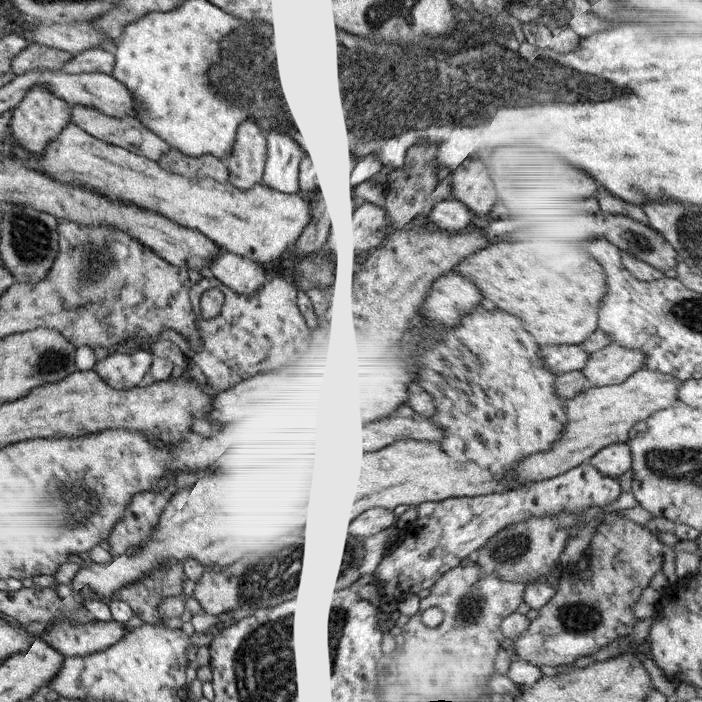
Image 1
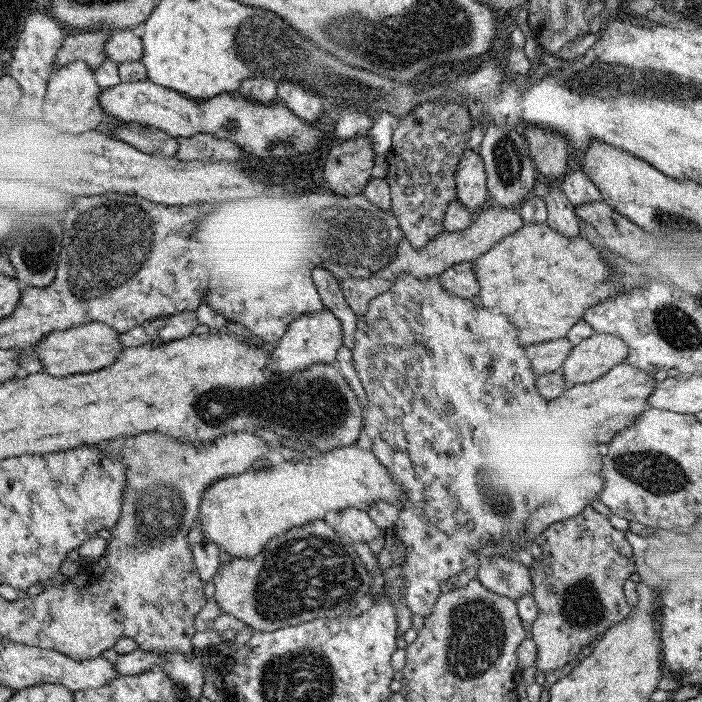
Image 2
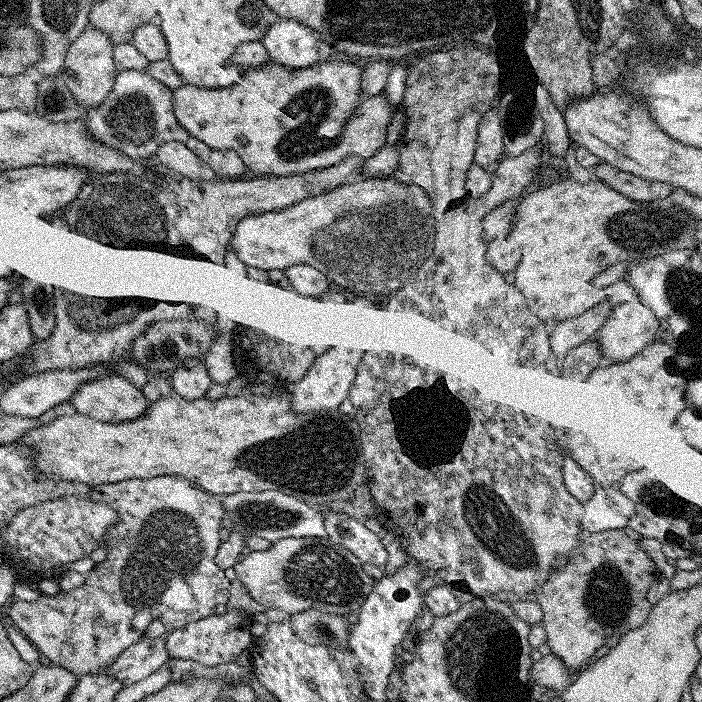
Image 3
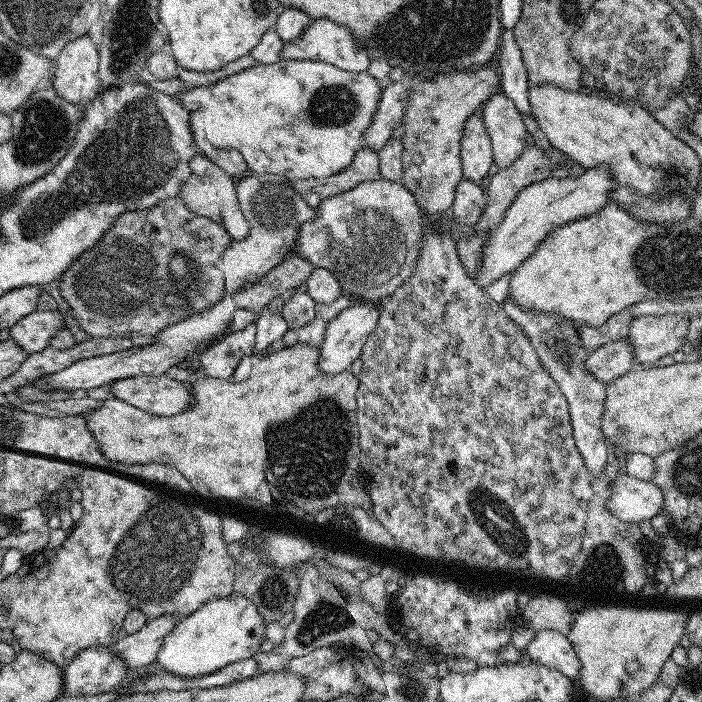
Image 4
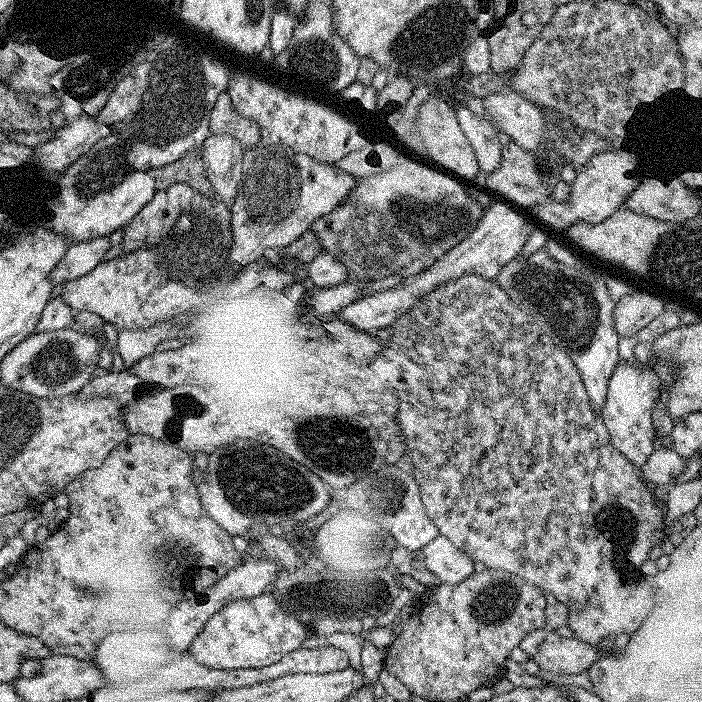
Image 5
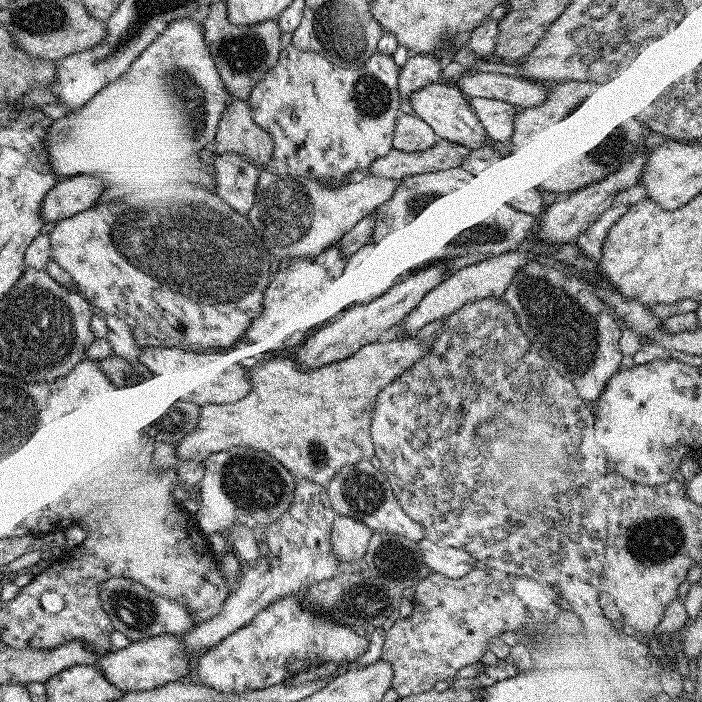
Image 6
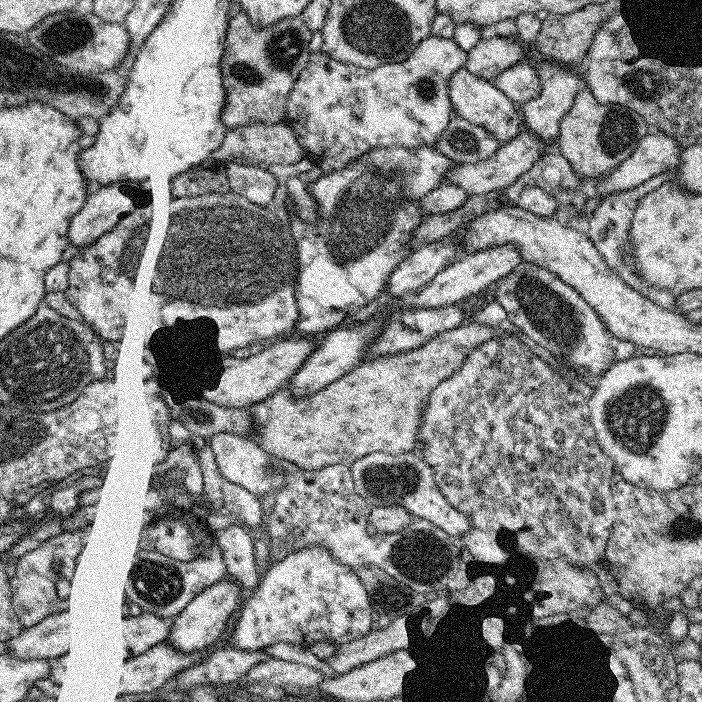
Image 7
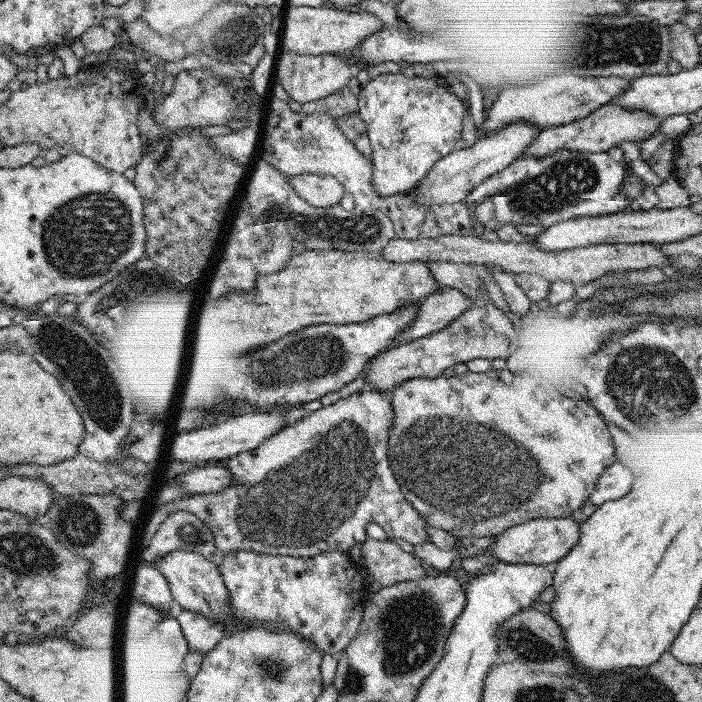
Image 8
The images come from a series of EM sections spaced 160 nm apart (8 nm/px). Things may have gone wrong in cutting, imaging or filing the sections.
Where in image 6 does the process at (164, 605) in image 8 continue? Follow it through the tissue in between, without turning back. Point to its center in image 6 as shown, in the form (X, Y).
(483, 85)

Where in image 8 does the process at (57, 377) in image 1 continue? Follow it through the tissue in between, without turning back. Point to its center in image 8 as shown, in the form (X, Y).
(484, 332)

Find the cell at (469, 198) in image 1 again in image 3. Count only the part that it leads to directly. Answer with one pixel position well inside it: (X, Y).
(489, 138)

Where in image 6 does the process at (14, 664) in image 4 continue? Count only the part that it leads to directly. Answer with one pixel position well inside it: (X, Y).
(81, 687)

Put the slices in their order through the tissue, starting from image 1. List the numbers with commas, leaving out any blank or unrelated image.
1, 2, 3, 4, 5, 6, 7, 8

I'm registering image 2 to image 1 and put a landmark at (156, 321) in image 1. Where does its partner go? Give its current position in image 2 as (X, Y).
(174, 293)

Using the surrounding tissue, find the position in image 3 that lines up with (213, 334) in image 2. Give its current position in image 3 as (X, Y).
(213, 399)

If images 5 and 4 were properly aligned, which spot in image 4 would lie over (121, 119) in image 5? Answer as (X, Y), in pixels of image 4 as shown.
(104, 160)

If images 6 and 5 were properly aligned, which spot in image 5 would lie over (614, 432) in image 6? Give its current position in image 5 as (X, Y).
(609, 412)

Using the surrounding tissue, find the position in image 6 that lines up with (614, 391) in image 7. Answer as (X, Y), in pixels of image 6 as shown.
(608, 387)

